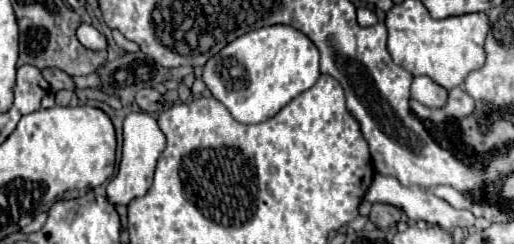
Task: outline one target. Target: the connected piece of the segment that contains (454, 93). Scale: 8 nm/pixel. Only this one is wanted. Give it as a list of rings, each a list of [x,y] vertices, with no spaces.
[[[453,88],[449,92],[449,100],[441,112],[445,114],[445,118],[447,116],[465,118],[465,116],[473,114],[473,110],[475,110],[475,100],[471,100],[471,96],[463,88]]]

